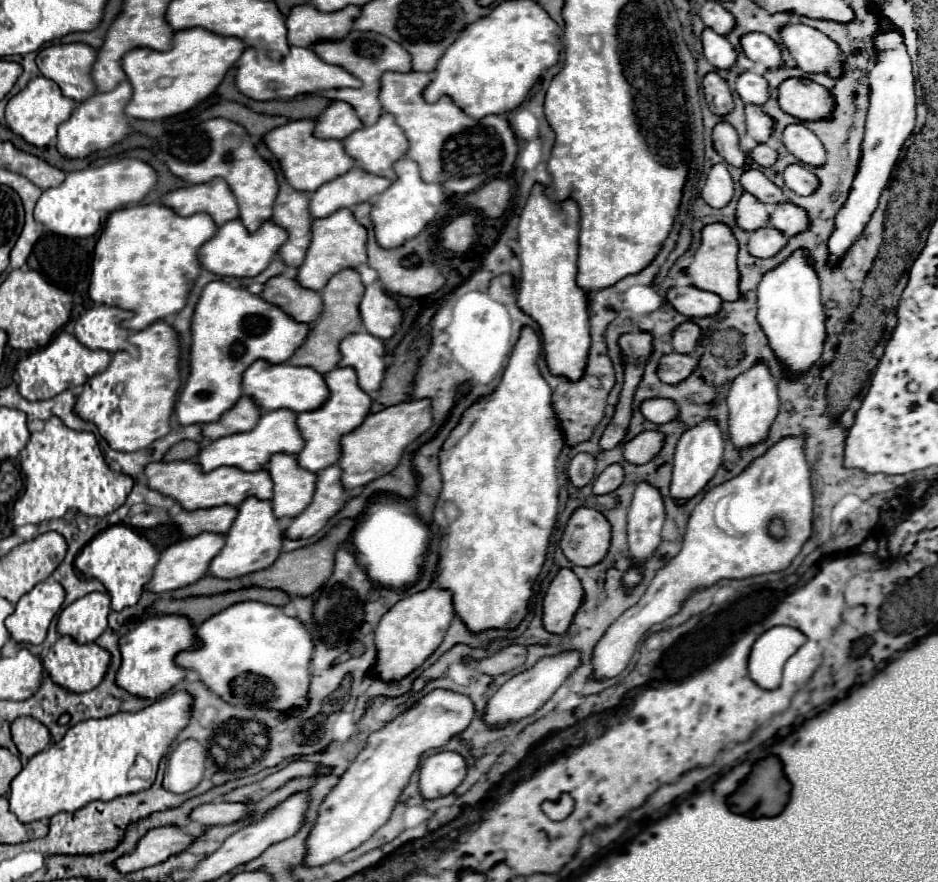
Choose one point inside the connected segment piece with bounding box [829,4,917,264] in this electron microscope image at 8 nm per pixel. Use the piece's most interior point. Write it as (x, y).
(891, 117)

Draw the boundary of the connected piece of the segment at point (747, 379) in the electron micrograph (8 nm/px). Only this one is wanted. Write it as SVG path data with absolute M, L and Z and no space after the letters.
M763 360L755 362L749 370L745 370L733 380L727 396L727 406L729 406L729 438L737 448L745 448L765 440L769 426L777 416L779 398L777 398L777 382L773 380L769 366Z

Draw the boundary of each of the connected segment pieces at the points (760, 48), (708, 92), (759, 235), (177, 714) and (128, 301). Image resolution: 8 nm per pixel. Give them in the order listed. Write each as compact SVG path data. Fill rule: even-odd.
M749 32L741 36L741 48L749 60L759 62L767 68L779 68L783 64L779 46L767 34Z
M709 72L703 78L703 94L705 94L705 102L709 106L709 110L717 116L725 116L733 110L733 96L731 90L727 86L727 82L717 74L717 72Z
M765 224L761 226L759 230L751 232L749 236L749 254L755 256L755 258L771 258L775 256L783 246L787 244L787 238L777 230L773 228L773 224Z
M187 692L155 700L137 714L119 712L99 720L85 720L67 730L63 740L35 754L9 786L9 808L21 822L51 818L57 812L75 812L93 800L113 800L151 788L141 778L131 778L129 770L141 754L153 766L169 752L171 742L191 718L193 698Z
M147 204L147 206L129 206L121 208L119 212L111 212L107 218L103 232L95 246L93 256L93 268L91 268L91 284L89 284L89 296L97 304L117 306L123 310L133 312L129 320L123 322L123 328L127 330L143 330L149 324L163 320L167 316L173 316L183 310L187 302L187 294L199 276L201 264L197 260L197 250L215 236L215 222L207 214L193 214L187 218L177 216L171 208L163 204Z

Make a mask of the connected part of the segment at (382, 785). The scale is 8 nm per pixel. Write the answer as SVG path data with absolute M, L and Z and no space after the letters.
M437 688L419 698L409 710L401 712L387 726L373 732L367 746L359 752L339 784L321 804L319 818L307 838L309 850L305 856L305 866L319 866L337 860L369 840L371 834L389 820L401 790L419 766L421 754L429 748L441 748L455 734L463 732L473 718L475 704L467 694Z

